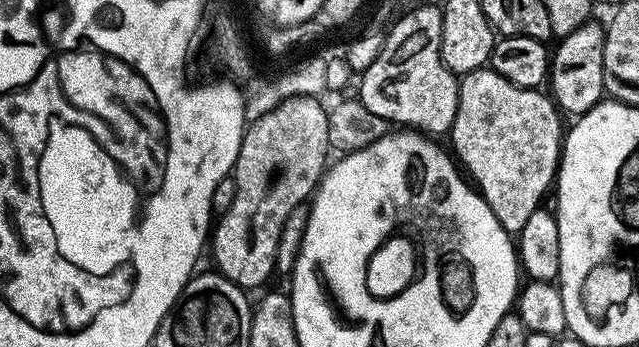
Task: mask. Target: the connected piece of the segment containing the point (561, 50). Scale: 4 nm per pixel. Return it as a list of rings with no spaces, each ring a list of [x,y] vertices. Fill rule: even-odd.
[[[591,20],[589,22],[585,22],[583,26],[580,28],[576,28],[576,32],[572,32],[570,35],[567,36],[567,38],[561,39],[557,44],[558,47],[553,47],[552,50],[552,61],[550,63],[550,69],[548,71],[548,86],[549,89],[552,91],[552,97],[559,109],[559,111],[565,112],[566,110],[570,114],[574,114],[573,116],[581,116],[583,114],[586,114],[592,107],[597,104],[597,102],[603,101],[604,98],[604,91],[606,88],[606,85],[604,84],[604,40],[606,39],[606,31],[603,29],[601,25],[597,26],[597,21]]]

